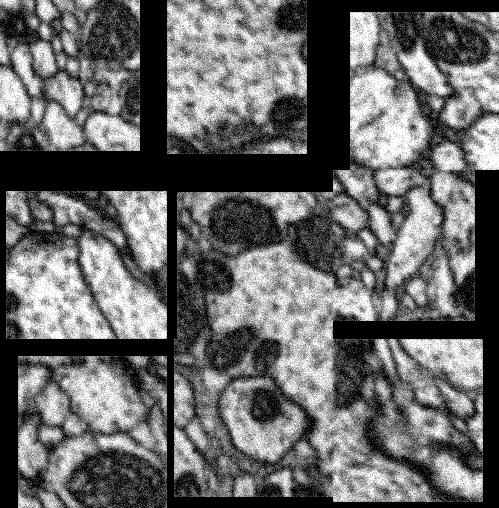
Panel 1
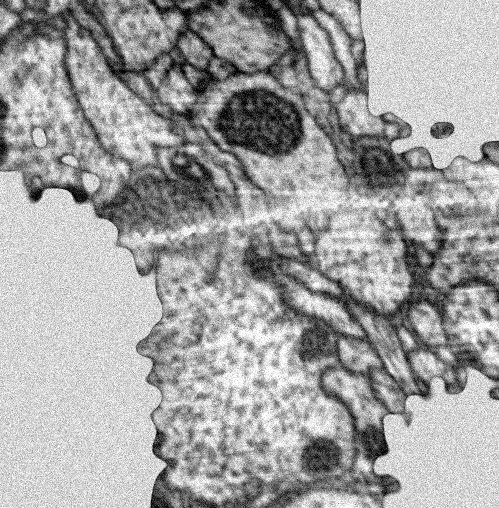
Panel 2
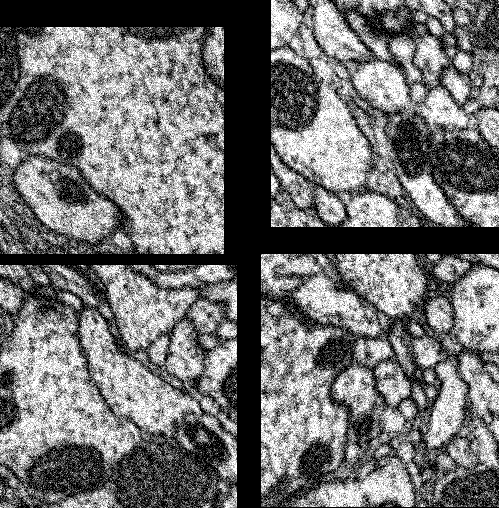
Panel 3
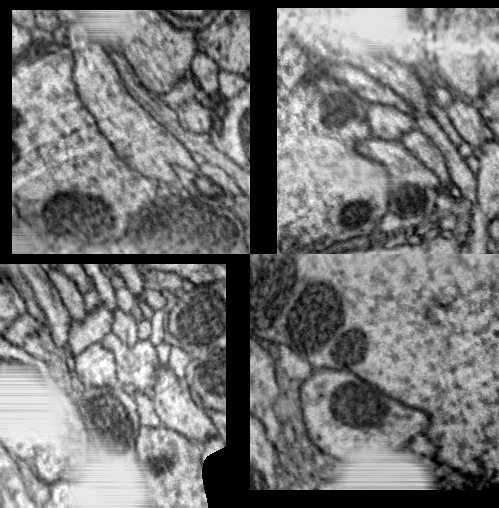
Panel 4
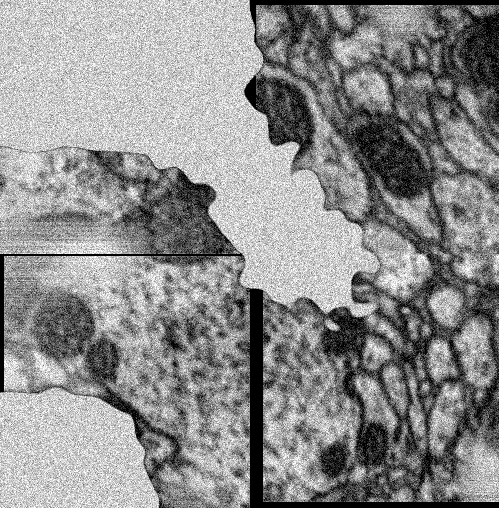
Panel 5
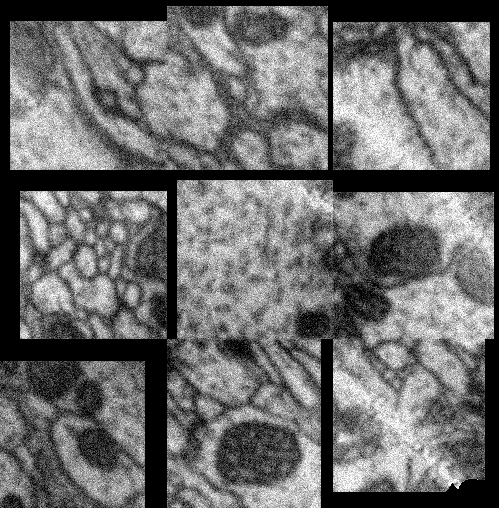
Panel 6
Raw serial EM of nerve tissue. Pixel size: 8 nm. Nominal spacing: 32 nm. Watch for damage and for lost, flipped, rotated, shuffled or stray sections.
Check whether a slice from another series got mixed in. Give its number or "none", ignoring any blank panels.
none

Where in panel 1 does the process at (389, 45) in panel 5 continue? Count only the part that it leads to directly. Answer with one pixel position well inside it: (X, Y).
(43, 56)

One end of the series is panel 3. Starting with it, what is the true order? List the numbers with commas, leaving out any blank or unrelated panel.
3, 1, 2, 6, 4, 5

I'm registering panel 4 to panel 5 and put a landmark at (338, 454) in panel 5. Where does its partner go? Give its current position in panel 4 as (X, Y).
(364, 207)

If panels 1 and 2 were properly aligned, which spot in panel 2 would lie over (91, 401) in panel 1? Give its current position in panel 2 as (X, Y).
(233, 46)

